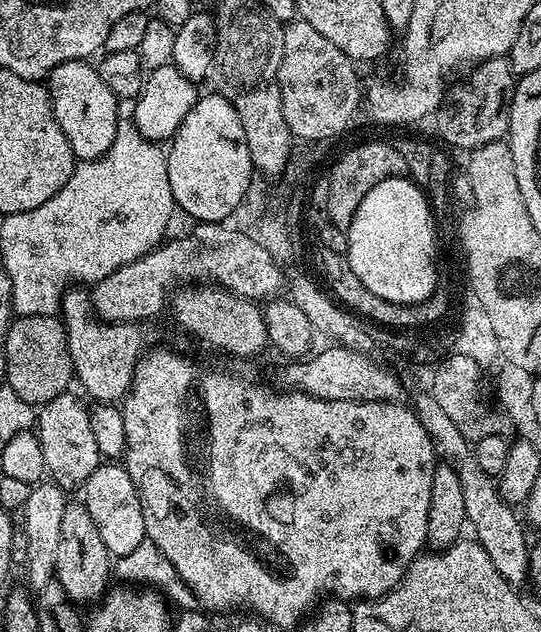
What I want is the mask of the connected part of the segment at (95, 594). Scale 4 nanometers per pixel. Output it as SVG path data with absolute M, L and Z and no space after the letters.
M67 502L64 518L60 521L60 545L56 545L56 582L64 589L71 603L94 605L105 596L112 580L112 556L104 545L100 532L88 514L85 502Z

